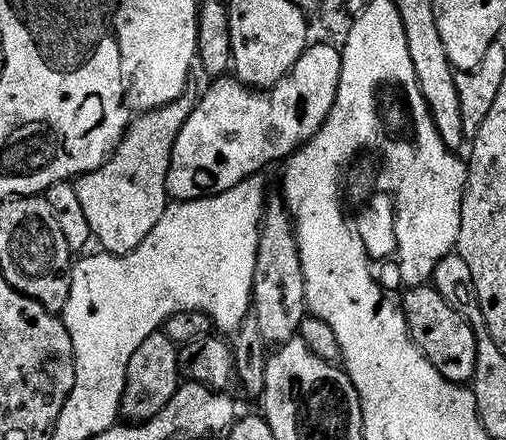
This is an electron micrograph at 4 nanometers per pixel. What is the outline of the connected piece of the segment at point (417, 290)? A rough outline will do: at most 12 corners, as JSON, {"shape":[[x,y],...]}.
{"shape":[[433,286],[403,311],[417,349],[452,384],[475,374],[468,319]]}

